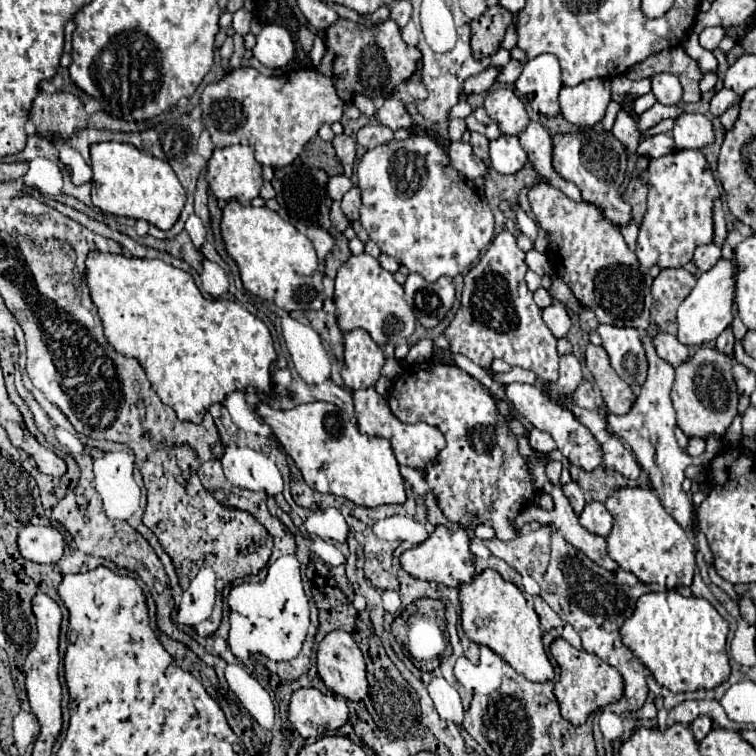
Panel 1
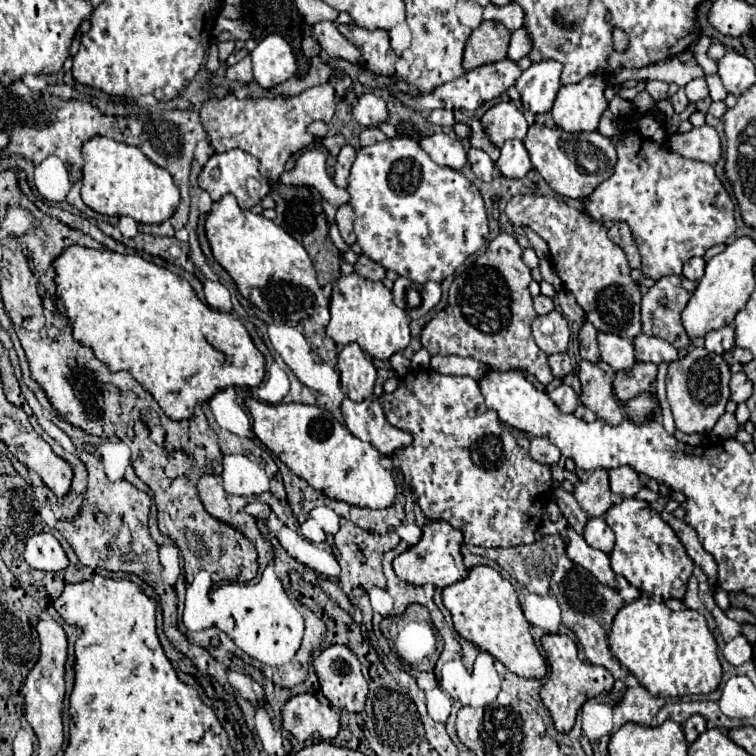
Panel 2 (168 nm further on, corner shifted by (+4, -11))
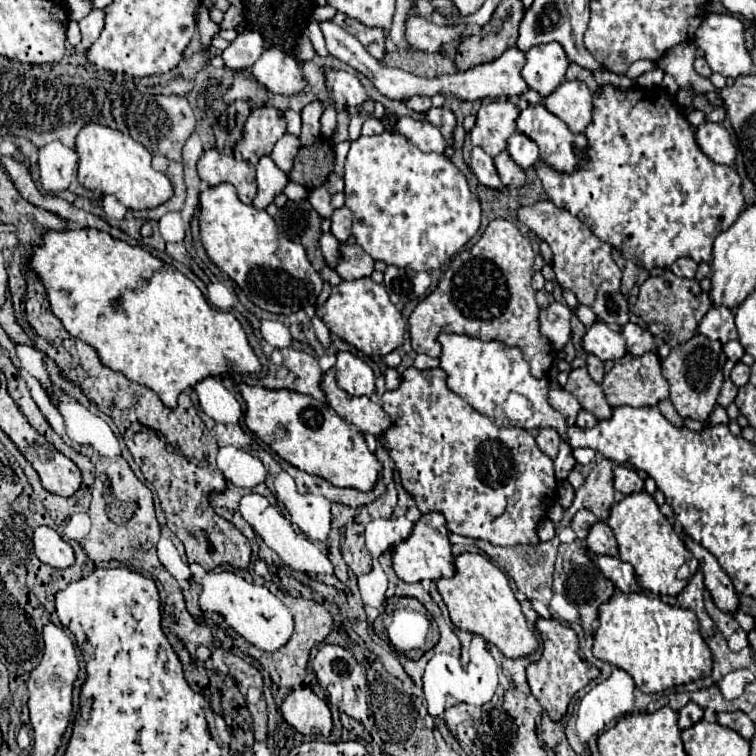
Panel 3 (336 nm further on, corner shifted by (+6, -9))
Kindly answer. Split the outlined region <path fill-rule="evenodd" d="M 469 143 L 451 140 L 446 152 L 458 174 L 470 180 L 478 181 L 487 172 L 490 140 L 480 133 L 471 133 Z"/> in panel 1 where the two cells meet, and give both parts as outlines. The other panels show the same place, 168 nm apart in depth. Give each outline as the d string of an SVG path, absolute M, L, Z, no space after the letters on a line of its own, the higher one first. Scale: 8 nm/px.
M472 132L469 141L470 146L473 148L474 154L476 154L476 157L488 163L490 140L480 133Z
M451 140L446 148L446 152L451 167L454 168L458 174L475 181L478 181L479 178L486 175L488 163L476 157L470 143L461 140Z

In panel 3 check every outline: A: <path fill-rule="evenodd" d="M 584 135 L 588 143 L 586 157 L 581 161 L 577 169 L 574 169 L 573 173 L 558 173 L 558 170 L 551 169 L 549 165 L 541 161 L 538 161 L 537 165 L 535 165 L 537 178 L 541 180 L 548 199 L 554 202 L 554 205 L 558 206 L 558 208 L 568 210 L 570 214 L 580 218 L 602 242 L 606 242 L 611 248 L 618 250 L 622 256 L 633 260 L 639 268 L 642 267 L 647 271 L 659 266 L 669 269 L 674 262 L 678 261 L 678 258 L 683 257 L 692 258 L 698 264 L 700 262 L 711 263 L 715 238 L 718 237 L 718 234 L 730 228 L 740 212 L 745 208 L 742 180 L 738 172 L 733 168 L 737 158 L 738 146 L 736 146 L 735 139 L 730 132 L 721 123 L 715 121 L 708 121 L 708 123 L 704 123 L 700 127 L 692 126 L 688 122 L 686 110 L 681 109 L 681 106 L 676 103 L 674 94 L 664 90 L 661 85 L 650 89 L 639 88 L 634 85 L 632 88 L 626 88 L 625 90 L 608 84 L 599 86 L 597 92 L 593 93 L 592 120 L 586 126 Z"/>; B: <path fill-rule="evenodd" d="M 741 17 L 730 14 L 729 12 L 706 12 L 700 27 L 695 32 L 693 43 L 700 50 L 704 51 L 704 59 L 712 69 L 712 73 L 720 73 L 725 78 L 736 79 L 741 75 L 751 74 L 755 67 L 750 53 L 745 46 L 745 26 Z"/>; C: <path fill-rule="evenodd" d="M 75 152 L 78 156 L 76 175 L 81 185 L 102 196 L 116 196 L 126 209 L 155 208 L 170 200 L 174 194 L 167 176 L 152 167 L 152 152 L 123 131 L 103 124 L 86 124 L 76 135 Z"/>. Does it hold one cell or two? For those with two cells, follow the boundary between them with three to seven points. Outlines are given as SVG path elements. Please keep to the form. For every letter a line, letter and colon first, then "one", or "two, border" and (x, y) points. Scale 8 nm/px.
A: two, border (697, 127), (695, 137), (699, 147), (717, 163), (732, 166)
B: one
C: one

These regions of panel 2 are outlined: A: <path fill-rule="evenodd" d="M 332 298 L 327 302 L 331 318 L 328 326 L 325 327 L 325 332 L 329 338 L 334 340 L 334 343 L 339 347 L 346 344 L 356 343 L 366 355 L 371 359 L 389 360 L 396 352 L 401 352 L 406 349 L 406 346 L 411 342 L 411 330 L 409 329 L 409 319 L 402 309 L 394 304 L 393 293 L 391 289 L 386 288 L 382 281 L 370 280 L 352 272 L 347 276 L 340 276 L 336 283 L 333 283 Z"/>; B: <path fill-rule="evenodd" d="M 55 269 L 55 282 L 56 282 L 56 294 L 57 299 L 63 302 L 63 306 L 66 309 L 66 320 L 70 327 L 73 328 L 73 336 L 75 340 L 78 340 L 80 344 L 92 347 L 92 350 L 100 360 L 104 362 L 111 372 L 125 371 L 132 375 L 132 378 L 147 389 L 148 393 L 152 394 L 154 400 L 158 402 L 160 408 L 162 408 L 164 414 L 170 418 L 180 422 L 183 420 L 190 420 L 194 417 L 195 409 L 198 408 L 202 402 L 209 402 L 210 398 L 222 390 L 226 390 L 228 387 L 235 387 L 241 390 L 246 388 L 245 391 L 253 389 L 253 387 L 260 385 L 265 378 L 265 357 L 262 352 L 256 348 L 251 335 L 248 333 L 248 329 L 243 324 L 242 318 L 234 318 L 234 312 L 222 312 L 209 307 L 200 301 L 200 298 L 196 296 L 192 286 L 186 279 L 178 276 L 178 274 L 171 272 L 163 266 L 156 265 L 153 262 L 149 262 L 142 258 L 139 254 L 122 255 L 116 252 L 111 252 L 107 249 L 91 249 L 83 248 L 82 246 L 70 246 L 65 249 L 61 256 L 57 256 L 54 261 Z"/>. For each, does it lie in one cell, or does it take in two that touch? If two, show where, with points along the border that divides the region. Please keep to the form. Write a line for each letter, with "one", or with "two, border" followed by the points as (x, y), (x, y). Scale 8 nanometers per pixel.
A: one
B: one

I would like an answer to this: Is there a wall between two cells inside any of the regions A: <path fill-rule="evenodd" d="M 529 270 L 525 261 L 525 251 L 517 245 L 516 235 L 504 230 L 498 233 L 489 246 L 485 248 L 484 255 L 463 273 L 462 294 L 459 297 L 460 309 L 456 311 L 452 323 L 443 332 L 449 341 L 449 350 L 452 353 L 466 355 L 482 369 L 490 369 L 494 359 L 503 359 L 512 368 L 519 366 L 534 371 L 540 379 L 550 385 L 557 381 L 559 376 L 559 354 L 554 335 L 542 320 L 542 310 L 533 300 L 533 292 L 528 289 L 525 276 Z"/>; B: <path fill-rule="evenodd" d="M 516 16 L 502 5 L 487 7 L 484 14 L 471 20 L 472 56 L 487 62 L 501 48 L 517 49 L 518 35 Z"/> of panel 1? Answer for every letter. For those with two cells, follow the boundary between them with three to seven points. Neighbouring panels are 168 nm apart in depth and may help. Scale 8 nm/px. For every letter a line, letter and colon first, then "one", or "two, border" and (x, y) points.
A: one
B: two, border (514, 22), (507, 27), (500, 43), (501, 47)

